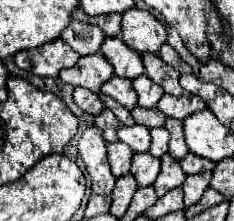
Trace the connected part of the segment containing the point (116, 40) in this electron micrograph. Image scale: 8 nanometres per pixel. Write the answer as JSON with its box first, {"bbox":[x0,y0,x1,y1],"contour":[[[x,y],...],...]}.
{"bbox":[100,37,144,79],"contour":[[[106,37],[100,51],[112,63],[114,75],[124,79],[136,79],[144,75],[144,65],[140,55],[130,47],[126,47],[120,37]]]}

